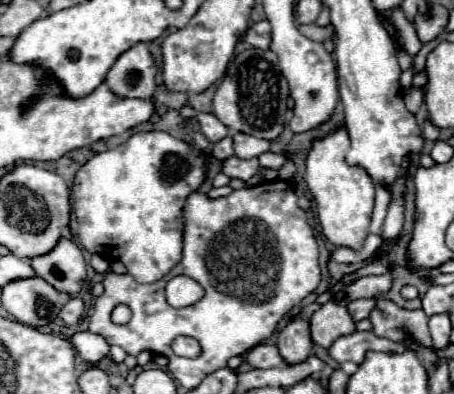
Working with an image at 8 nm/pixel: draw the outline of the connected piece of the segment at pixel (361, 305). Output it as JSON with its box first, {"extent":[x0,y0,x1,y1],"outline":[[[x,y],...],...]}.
{"extent":[347,299,375,323],"outline":[[[355,299],[347,305],[347,311],[349,311],[351,319],[357,323],[361,319],[367,319],[369,313],[373,311],[373,307],[375,307],[375,299]]]}

